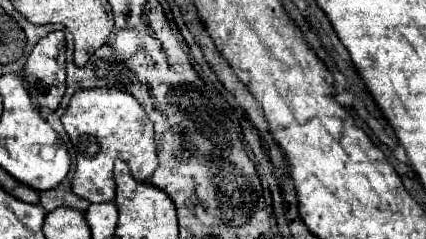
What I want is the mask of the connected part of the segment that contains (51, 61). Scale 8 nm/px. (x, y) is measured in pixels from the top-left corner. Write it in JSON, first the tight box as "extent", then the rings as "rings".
{"extent":[25,31,65,111],"rings":[[[53,31],[39,41],[27,63],[25,79],[31,87],[31,99],[39,107],[55,111],[65,95],[65,33]]]}

